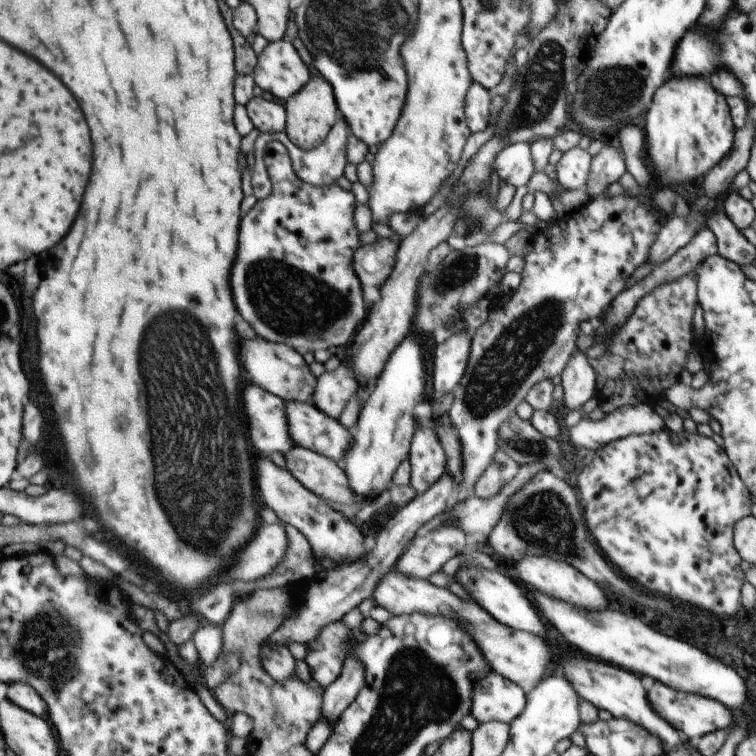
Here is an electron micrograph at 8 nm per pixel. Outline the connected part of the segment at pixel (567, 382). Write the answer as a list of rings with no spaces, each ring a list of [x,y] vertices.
[[[583,352],[570,356],[560,376],[562,397],[559,399],[559,418],[581,406],[594,396],[595,375]]]

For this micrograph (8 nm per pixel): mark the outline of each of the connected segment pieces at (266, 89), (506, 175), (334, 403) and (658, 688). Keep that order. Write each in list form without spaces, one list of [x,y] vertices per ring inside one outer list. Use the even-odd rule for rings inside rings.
[[[285,38],[268,43],[259,55],[254,79],[264,95],[284,103],[312,79],[313,72],[292,41]]]
[[[528,143],[507,145],[494,158],[494,170],[499,184],[505,183],[513,188],[525,186],[535,172]]]
[[[339,365],[335,370],[325,371],[318,377],[312,404],[337,421],[346,403],[353,399],[358,387],[353,371]]]
[[[645,678],[645,682],[647,683],[646,696],[649,698],[650,707],[663,720],[666,720],[667,724],[670,724],[674,729],[678,729],[687,740],[695,741],[703,735],[709,735],[710,732],[727,728],[732,721],[731,710],[719,701],[669,688],[667,685],[651,678]]]

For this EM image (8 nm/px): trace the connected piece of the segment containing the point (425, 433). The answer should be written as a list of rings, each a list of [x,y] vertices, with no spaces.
[[[419,427],[411,439],[409,485],[416,494],[427,491],[446,472],[446,455],[433,428]]]

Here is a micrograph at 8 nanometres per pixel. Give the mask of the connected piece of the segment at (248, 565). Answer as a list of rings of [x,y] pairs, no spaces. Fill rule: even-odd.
[[[279,523],[263,524],[247,548],[239,554],[237,564],[227,574],[229,580],[257,580],[273,572],[287,552],[287,532]]]

